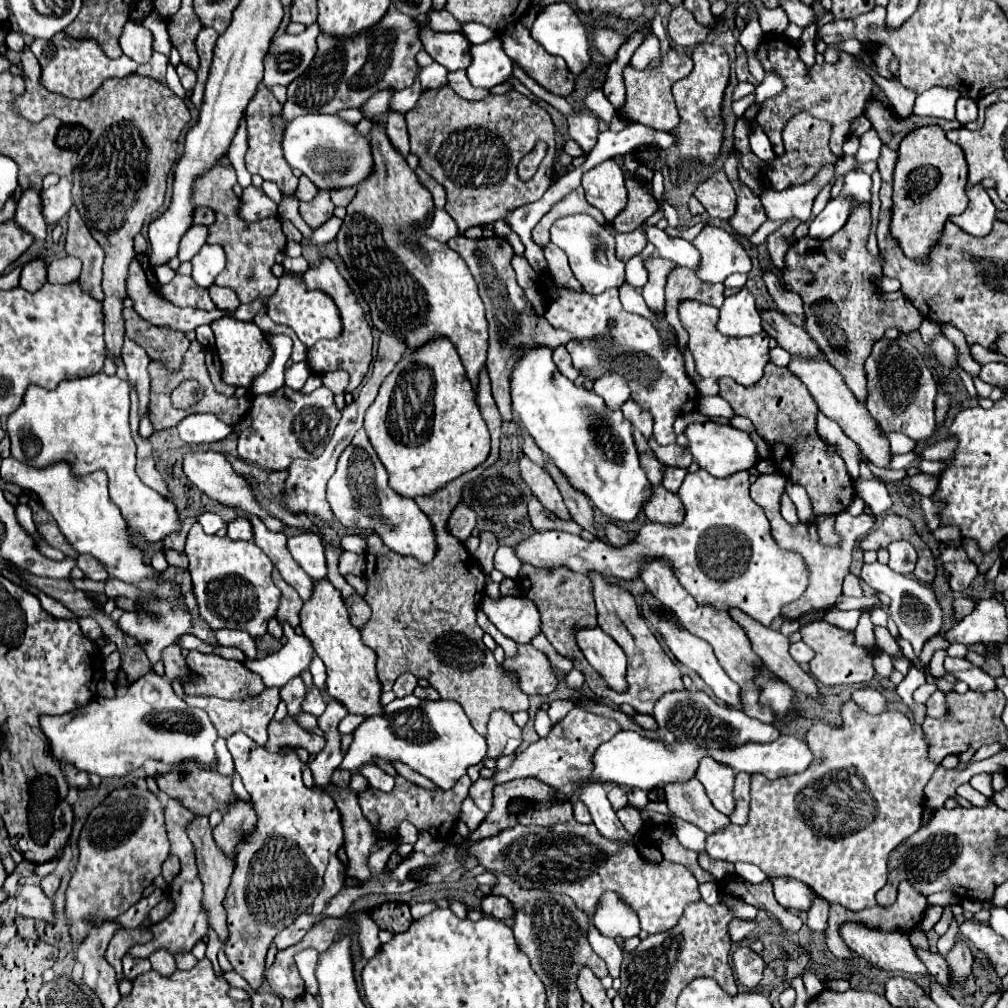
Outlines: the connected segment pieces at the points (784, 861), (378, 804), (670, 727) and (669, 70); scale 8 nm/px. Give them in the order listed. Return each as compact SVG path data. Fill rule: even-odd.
M846 701L844 709L842 709L842 717L844 723L842 727L830 727L824 723L816 723L808 729L805 734L806 743L814 755L820 755L822 761L810 765L804 773L798 775L788 775L788 777L780 777L780 779L766 779L760 773L750 775L750 813L748 813L748 823L738 827L738 825L726 825L724 829L712 833L706 837L706 851L712 859L722 859L728 863L752 863L758 865L768 879L776 879L776 877L790 877L796 881L806 883L818 897L826 899L828 903L838 903L844 905L850 911L860 911L860 909L868 909L868 907L876 907L876 891L882 889L886 885L886 863L888 863L888 853L900 845L906 837L910 837L922 823L922 809L924 809L924 787L930 781L936 765L928 761L928 745L924 741L924 733L922 727L910 723L910 719L898 711L884 711L878 715L870 715L864 713L862 709L858 709L858 705L854 701Z
M464 775L448 791L426 791L422 787L412 785L404 777L396 777L396 787L392 793L380 793L380 791L368 787L364 793L358 795L358 801L360 801L364 817L372 825L378 839L386 839L386 841L396 839L396 831L398 831L398 825L402 821L410 821L418 831L426 831L434 837L444 839L454 831L454 825L456 825L458 815L460 815L460 805L468 797L470 783L472 783L470 777Z
M682 689L664 693L664 697L660 697L660 701L654 705L654 719L666 743L696 741L696 745L704 745L704 749L728 749L728 745L746 745L748 741L772 743L780 737L780 731L774 725L746 717L740 709L722 707L714 703L704 691Z
M668 49L654 69L638 71L628 63L622 73L624 87L626 87L626 103L618 111L618 115L628 123L642 123L642 125L670 133L680 123L674 97L672 97L672 85L678 79L686 77L690 71L692 71L692 59L686 53L680 53L676 49Z

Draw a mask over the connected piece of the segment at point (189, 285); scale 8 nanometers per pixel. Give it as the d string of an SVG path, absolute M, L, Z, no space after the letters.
M176 275L168 285L162 287L164 297L178 307L198 307L204 311L212 311L216 307L208 295L208 289L200 289L192 283L192 277Z

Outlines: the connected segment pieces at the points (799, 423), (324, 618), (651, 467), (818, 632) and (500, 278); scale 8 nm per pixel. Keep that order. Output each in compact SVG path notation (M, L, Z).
M768 363L764 367L764 377L752 387L744 387L728 377L718 379L718 385L718 395L732 405L736 415L746 415L754 423L756 433L770 445L774 467L788 481L806 489L814 515L838 515L848 507L856 495L854 481L848 475L840 455L832 453L824 439L820 439L816 433L818 407L796 375L792 375L788 369Z
M328 579L314 583L312 597L304 601L300 609L300 627L304 635L312 641L316 655L326 665L328 695L340 701L350 713L364 715L364 717L382 713L384 711L380 705L382 685L376 675L376 653L362 643L360 631L350 625L340 591L334 589L334 585Z
M634 431L634 441L636 441L636 449L640 453L640 467L646 471L648 481L652 481L652 485L658 485L662 481L662 463L656 459L654 451L648 447L648 443L640 435L640 431Z
M814 621L800 629L802 641L814 649L814 659L808 663L808 671L812 677L816 677L822 685L846 685L846 683L864 683L872 681L874 671L874 657L878 653L876 647L868 649L854 641L854 631L846 631L838 625L832 625L828 621Z
M452 237L452 241L448 241L448 247L454 249L466 261L472 277L478 283L480 297L486 305L486 319L490 325L490 347L488 347L486 369L488 369L488 377L490 377L490 385L492 385L492 395L502 413L502 419L512 421L514 415L510 409L510 369L512 369L512 363L516 361L516 357L522 355L522 349L526 345L540 343L540 345L556 347L556 345L568 343L570 335L566 335L566 331L554 329L546 319L538 317L532 311L532 305L526 301L524 291L516 283L514 269L510 267L510 259L512 259L514 251L504 239Z

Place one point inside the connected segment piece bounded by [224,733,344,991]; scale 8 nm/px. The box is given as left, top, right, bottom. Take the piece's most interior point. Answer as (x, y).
(280, 867)

